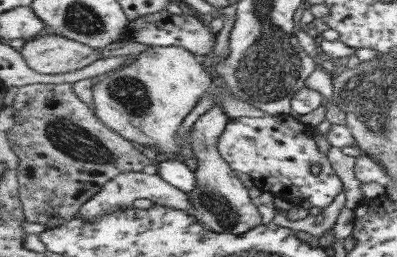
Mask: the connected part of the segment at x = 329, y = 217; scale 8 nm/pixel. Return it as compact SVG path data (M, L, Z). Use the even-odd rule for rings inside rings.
M341 192L333 204L325 208L321 213L315 216L307 215L307 217L292 221L287 218L287 210L276 209L276 214L272 222L277 223L280 226L292 228L294 231L303 231L321 238L323 234L327 234L329 230L333 230L333 226L337 224L337 218L339 218L339 212L343 210L345 206L345 194Z

